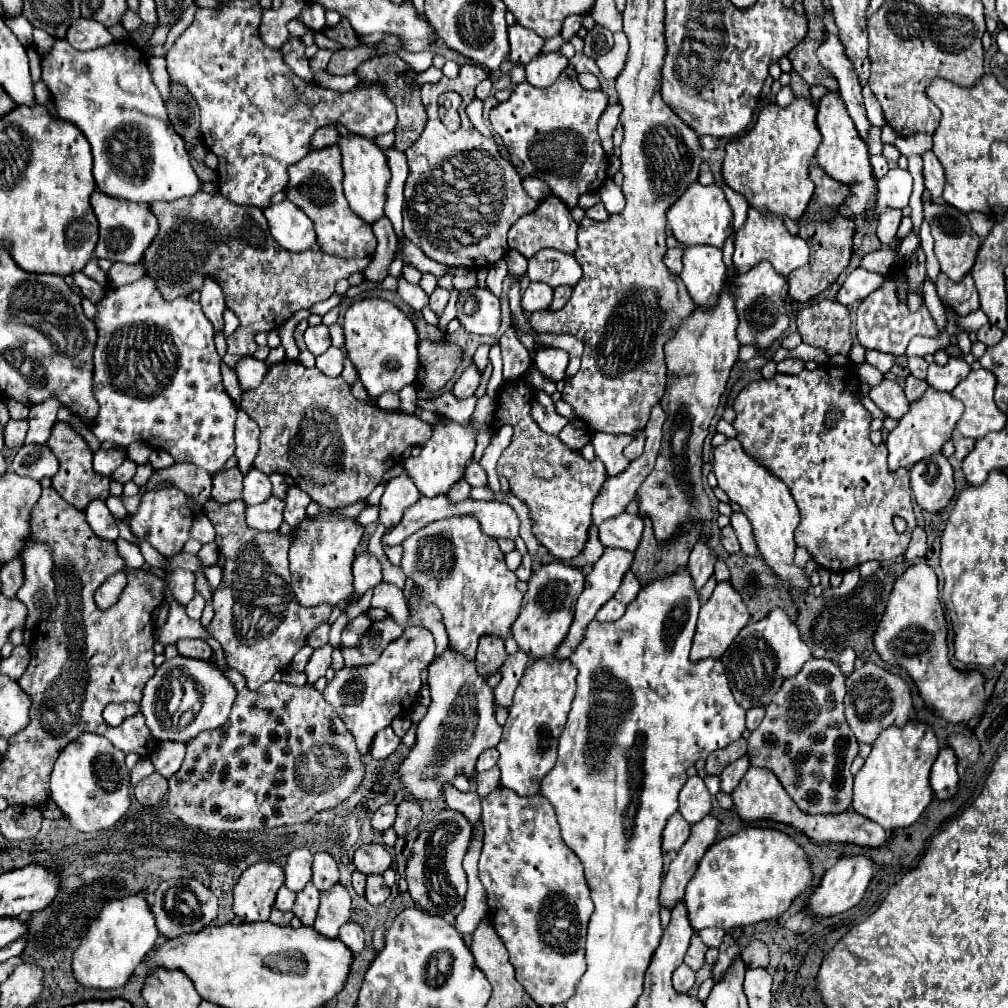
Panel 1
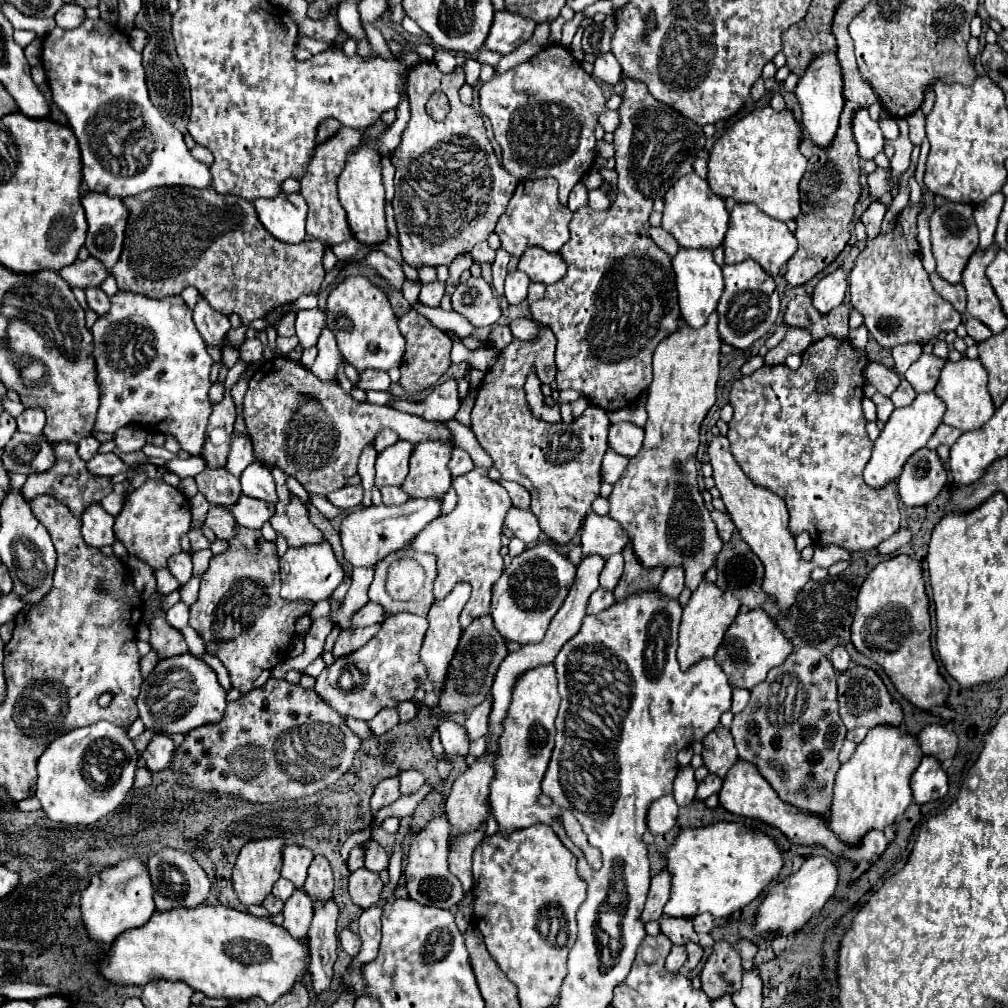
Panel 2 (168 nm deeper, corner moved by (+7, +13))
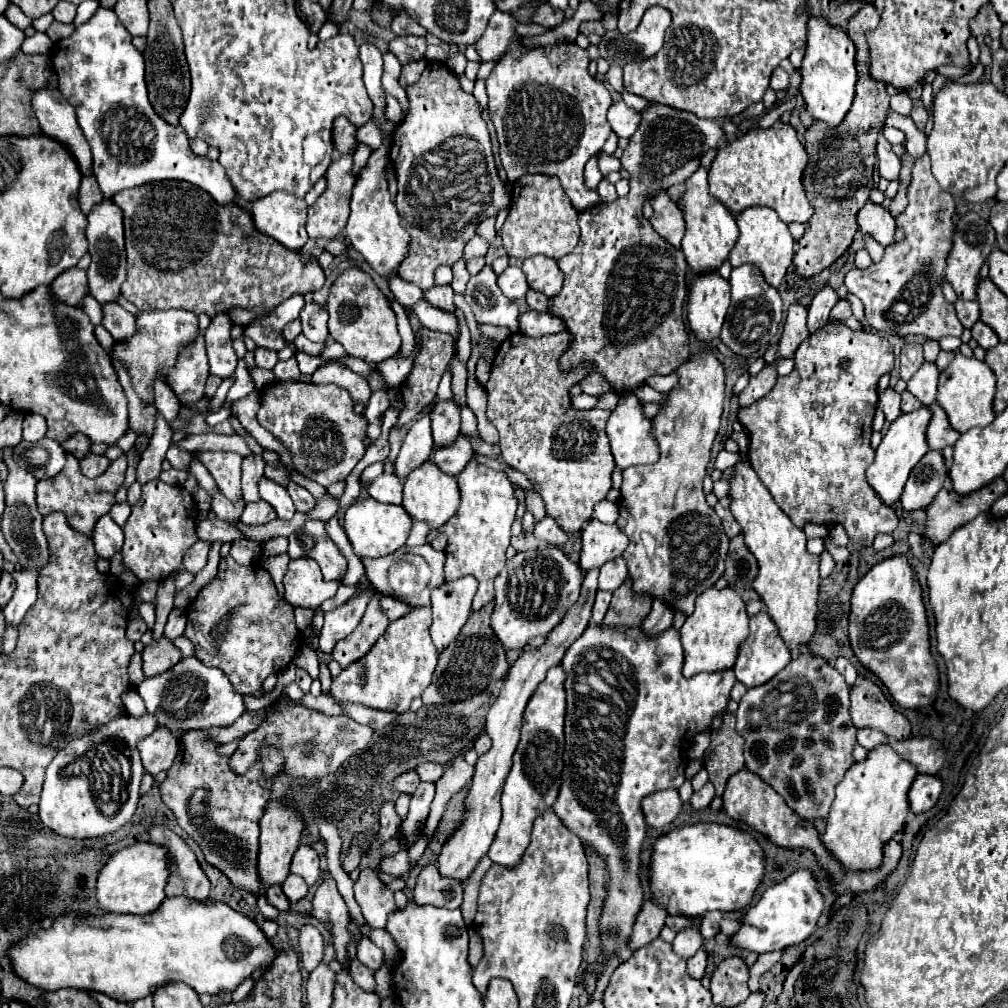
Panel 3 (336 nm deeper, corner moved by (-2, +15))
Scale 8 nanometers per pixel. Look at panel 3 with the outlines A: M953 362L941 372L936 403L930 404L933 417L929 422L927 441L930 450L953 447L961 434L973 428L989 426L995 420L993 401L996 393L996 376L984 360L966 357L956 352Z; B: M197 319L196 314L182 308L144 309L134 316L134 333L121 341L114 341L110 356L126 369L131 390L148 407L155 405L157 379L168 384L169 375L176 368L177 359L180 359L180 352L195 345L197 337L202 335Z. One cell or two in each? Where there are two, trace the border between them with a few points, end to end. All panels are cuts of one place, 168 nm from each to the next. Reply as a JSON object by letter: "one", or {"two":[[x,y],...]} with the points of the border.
{"A":{"two":[[935,403],[946,413],[949,423],[960,434]]},"B":"one"}

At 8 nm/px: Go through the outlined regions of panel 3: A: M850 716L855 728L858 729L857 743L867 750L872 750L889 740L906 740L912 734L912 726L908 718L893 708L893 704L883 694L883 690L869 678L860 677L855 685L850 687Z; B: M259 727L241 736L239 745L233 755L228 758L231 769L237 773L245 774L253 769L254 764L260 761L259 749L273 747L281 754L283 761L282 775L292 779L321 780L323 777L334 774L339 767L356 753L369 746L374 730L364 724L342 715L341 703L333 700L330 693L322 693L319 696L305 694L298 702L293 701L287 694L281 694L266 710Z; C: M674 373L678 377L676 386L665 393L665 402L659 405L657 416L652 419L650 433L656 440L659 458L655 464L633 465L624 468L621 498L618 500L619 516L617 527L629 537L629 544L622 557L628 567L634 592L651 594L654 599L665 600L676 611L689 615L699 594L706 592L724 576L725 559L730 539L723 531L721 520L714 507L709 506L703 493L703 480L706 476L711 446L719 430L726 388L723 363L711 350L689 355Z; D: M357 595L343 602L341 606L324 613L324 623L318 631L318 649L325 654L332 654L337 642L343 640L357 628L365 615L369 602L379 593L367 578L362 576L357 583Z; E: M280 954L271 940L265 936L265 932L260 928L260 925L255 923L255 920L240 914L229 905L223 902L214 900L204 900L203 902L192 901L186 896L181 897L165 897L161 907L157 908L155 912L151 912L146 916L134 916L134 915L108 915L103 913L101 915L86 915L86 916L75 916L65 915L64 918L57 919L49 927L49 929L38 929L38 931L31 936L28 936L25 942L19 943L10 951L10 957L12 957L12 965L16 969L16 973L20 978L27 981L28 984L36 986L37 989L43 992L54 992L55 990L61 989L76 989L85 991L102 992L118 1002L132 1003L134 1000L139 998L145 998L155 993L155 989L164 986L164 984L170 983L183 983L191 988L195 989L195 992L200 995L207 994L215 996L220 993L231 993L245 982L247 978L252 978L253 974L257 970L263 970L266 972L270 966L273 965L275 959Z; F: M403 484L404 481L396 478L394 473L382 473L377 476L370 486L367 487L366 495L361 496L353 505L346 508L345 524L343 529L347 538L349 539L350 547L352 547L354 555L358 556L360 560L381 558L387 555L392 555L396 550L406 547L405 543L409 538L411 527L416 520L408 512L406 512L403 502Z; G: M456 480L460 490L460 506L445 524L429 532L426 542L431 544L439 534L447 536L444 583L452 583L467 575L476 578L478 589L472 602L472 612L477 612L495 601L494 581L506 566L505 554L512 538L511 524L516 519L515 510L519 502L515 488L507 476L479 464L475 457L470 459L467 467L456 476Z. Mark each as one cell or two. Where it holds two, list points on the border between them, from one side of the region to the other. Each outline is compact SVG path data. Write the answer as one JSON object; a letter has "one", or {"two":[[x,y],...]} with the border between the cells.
{"A":{"two":[[858,729],[860,727],[879,729],[889,739]]},"B":{"two":[[296,702],[327,715],[342,715]]},"C":"one","D":"one","E":"one","F":{"two":[[366,495],[381,502],[401,505]]},"G":"one"}

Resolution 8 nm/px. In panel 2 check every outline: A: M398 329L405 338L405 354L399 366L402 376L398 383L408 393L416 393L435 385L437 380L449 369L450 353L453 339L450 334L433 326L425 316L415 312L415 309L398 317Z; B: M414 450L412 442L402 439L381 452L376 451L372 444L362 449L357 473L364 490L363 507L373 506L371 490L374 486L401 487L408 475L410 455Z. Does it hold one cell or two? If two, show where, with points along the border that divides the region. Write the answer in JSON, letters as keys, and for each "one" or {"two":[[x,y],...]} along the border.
{"A":"one","B":{"two":[[379,452],[374,463],[375,485]]}}

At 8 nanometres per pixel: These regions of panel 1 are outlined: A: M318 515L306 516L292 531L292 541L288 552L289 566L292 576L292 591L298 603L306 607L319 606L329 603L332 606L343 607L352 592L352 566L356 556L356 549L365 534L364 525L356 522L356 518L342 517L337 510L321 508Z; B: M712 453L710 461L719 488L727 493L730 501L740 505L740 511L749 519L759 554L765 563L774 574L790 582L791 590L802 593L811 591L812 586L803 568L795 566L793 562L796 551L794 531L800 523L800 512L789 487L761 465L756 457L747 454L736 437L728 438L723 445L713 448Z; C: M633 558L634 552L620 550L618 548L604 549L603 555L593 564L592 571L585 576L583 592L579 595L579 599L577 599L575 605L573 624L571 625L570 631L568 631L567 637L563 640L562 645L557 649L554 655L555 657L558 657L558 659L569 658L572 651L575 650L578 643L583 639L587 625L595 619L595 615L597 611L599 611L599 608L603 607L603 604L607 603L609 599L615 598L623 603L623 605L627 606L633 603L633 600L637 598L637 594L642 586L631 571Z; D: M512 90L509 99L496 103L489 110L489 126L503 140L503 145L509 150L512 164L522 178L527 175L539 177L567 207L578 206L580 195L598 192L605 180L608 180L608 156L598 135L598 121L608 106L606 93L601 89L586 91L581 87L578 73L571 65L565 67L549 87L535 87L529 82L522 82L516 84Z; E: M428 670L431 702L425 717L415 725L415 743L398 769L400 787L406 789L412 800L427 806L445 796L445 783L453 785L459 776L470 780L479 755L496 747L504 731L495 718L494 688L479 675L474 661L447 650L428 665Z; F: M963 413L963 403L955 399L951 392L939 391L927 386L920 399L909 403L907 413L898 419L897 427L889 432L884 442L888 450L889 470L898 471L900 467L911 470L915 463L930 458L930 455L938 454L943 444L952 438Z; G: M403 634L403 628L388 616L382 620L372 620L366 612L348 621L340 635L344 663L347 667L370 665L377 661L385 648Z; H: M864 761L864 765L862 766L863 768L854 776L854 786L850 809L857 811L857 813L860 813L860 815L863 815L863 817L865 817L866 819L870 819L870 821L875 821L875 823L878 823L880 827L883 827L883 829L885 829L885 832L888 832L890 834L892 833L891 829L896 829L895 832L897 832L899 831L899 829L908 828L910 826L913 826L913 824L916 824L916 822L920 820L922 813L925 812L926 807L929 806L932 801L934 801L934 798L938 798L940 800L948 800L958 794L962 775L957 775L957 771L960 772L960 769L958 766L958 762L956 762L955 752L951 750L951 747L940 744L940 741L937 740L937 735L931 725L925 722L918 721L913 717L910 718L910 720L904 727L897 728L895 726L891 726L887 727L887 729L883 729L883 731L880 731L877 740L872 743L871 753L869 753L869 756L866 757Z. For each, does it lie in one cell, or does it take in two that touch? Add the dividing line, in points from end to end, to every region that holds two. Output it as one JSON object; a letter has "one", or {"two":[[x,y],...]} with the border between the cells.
{"A":"one","B":"one","C":{"two":[[630,569],[622,577],[620,584],[614,592],[614,597]]},"D":"one","E":"one","F":"one","G":{"two":[[372,620],[369,628],[361,636],[358,643],[351,647]]},"H":{"two":[[941,745],[929,774],[930,789],[934,797]]}}

